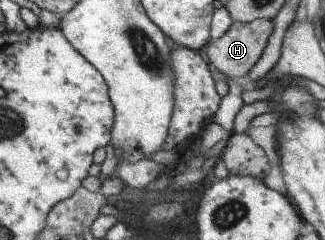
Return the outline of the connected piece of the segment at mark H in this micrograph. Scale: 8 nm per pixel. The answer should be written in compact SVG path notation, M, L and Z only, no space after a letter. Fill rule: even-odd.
M273 18L255 19L248 23L233 21L221 37L207 42L204 53L207 56L206 62L226 78L243 76L259 60L273 28Z

